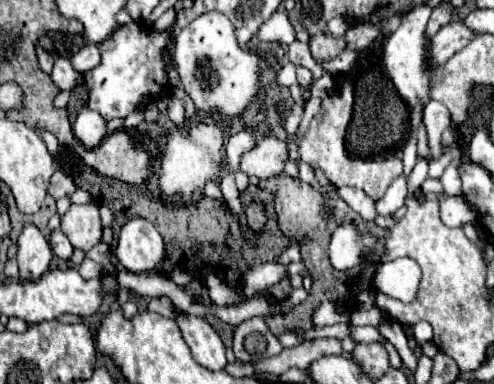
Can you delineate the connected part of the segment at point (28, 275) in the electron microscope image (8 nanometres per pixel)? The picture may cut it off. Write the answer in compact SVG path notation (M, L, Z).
M28 224L18 238L18 266L22 280L38 280L52 260L52 250L40 230Z

